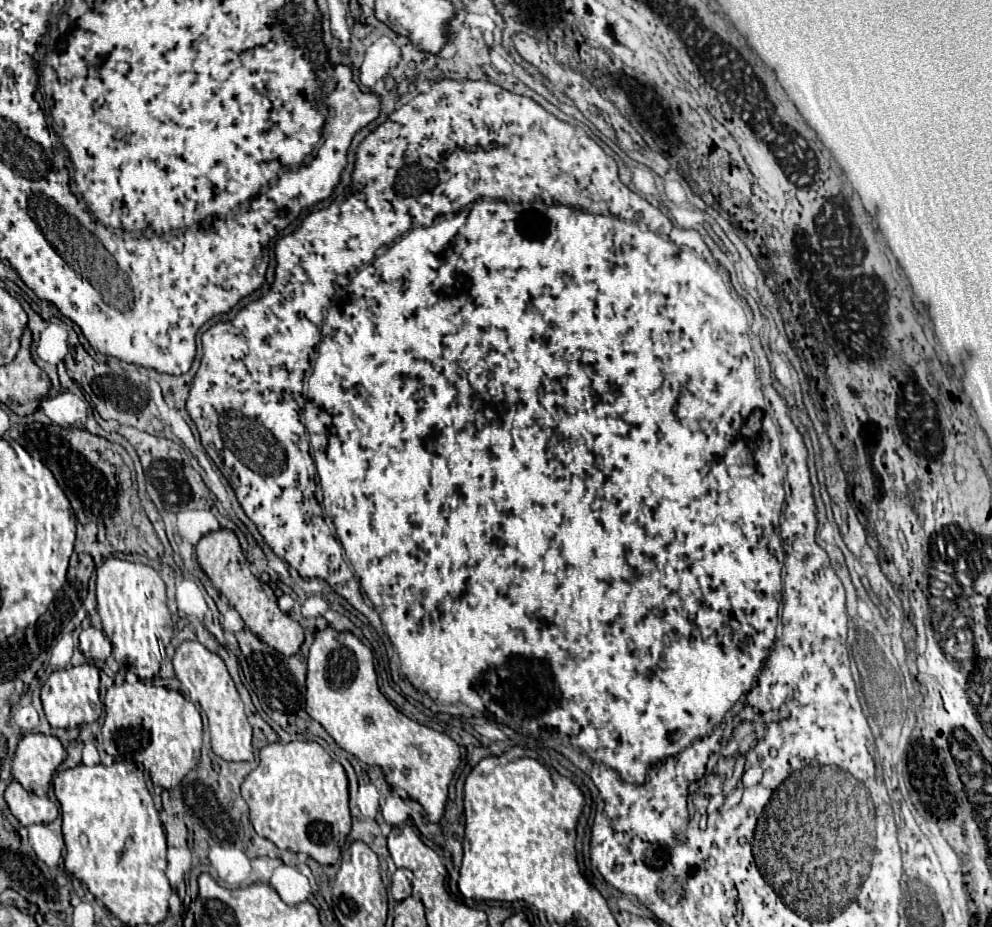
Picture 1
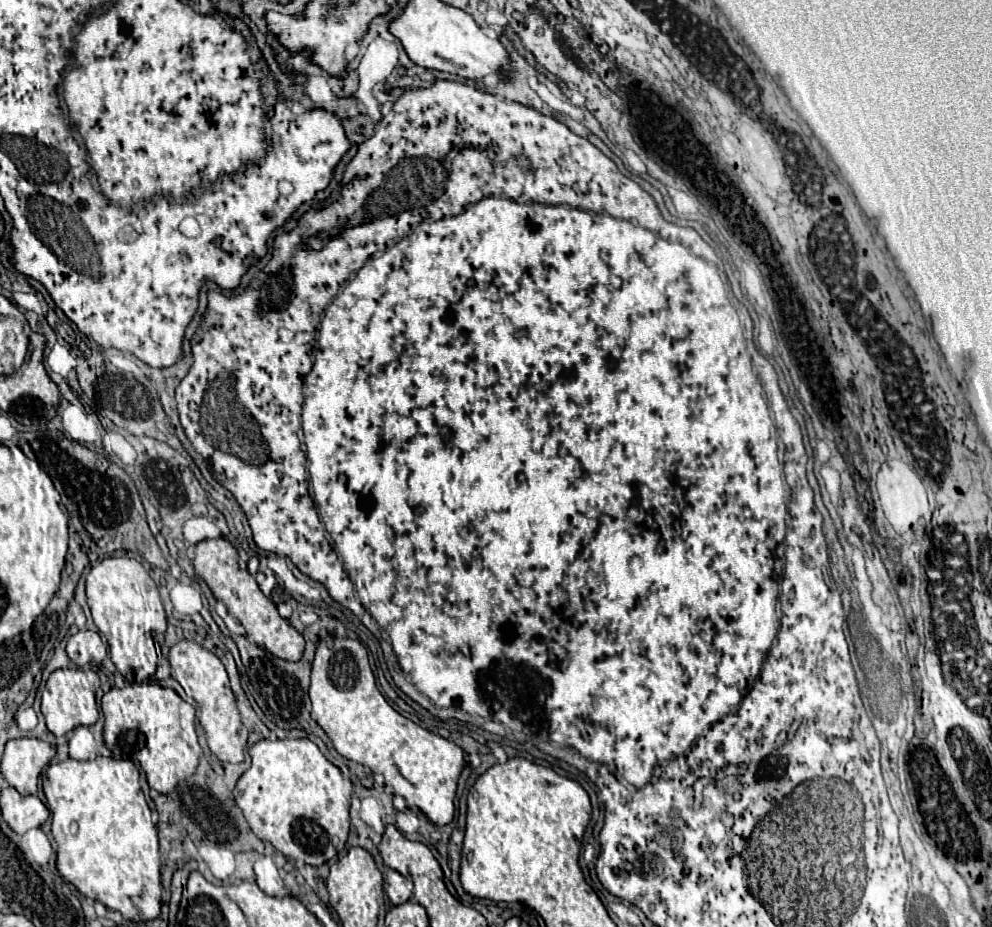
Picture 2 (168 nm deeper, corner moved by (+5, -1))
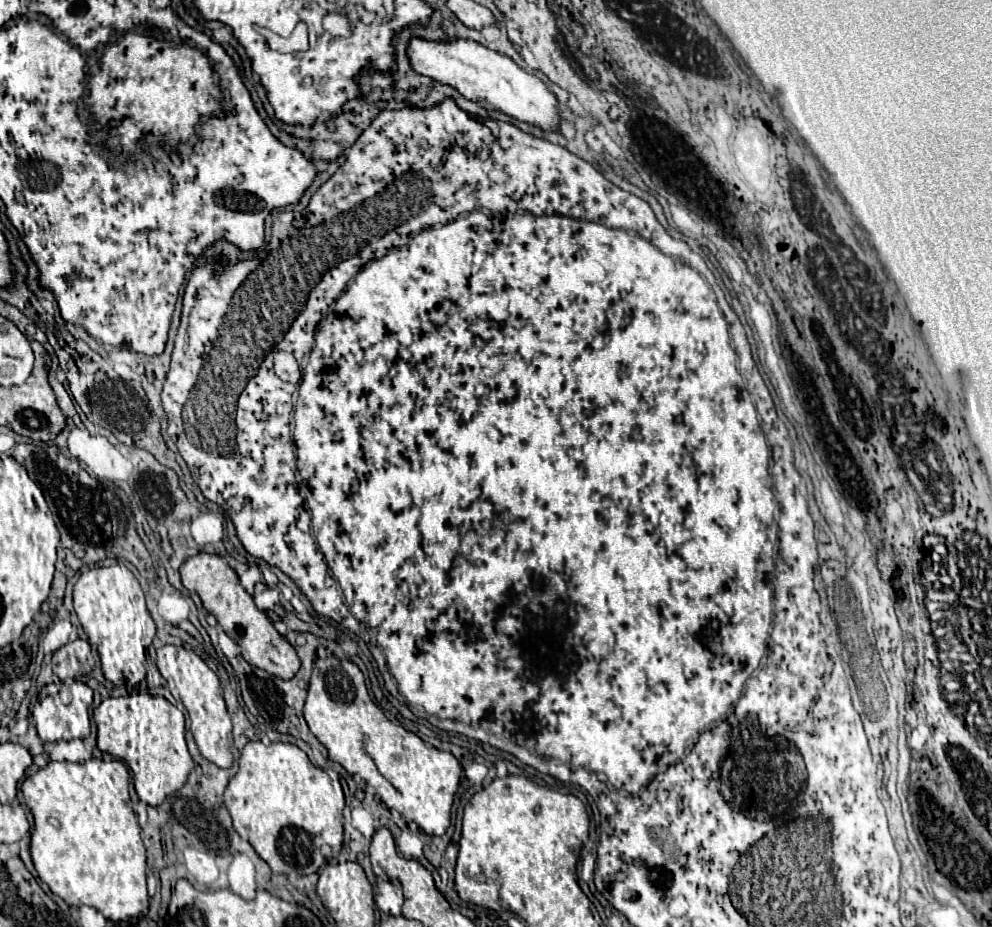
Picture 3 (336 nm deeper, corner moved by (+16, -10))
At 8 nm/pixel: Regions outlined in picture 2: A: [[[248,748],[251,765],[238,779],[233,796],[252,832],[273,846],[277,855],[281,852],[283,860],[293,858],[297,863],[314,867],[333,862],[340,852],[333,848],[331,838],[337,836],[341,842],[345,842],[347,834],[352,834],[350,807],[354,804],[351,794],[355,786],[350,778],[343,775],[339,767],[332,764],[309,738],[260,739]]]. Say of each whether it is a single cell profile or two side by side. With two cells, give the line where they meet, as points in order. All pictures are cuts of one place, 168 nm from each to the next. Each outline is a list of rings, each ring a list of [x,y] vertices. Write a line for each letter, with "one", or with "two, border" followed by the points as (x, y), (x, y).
A: one

